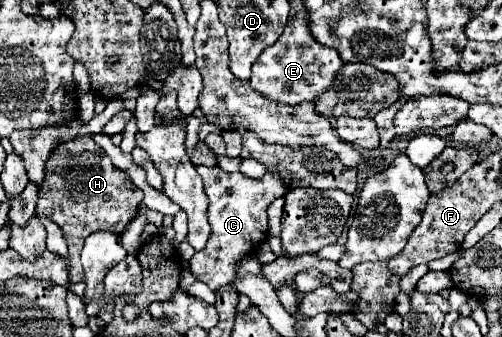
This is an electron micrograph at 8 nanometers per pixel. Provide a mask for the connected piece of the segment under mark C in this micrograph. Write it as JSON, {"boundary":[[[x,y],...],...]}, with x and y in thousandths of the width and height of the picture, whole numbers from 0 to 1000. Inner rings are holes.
{"boundary":[[[390,493],[394,516],[406,534],[406,564],[418,588],[414,617],[414,659],[422,671],[418,712],[406,742],[390,748],[375,777],[375,801],[414,843],[418,861],[434,861],[446,843],[462,843],[470,825],[474,783],[486,760],[510,748],[514,724],[522,724],[534,700],[534,641],[530,617],[542,593],[566,582],[574,558],[558,540],[558,516],[550,504],[530,504],[530,516],[514,534],[494,528],[478,510],[446,510],[442,499],[426,493]]]}

